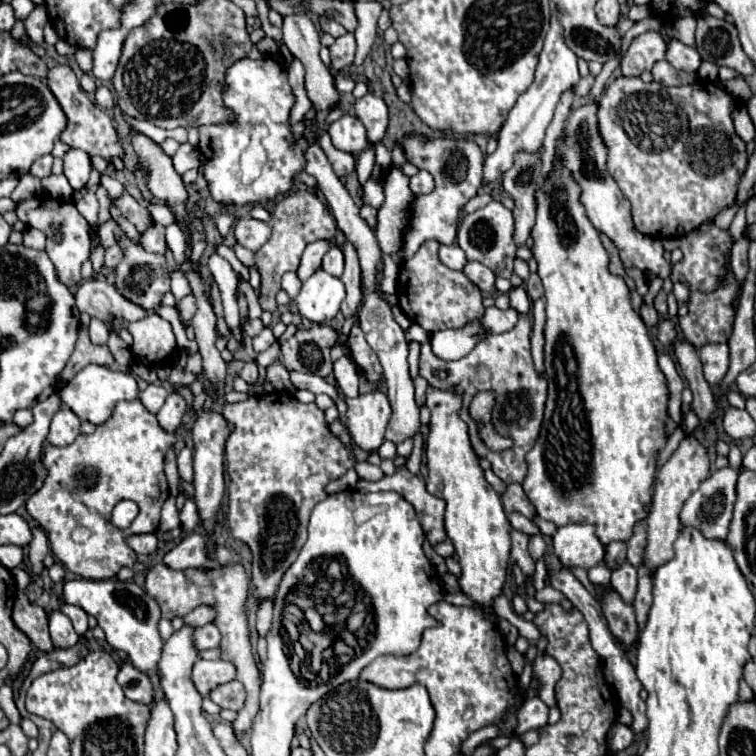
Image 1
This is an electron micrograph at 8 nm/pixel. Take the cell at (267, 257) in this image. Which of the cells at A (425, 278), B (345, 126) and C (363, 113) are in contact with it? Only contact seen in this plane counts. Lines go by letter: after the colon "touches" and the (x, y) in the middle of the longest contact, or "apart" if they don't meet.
A: apart
B: apart
C: apart

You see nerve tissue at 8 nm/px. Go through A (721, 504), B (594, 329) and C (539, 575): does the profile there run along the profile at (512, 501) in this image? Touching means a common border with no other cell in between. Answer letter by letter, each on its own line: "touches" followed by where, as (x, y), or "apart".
A: apart
B: touches (528, 499)
C: apart

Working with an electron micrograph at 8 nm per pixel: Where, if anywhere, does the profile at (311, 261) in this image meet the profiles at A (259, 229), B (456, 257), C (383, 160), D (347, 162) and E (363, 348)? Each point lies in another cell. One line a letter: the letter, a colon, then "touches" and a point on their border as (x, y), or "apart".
A: apart
B: apart
C: apart
D: apart
E: apart

